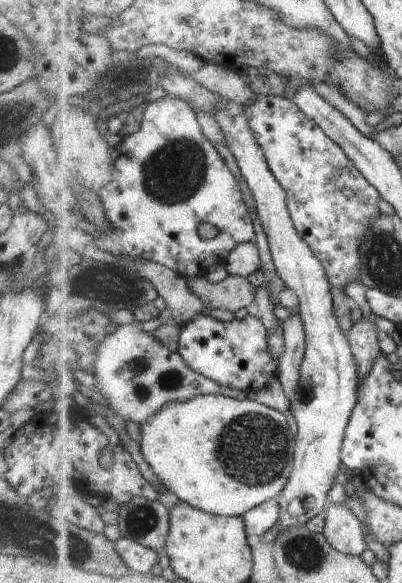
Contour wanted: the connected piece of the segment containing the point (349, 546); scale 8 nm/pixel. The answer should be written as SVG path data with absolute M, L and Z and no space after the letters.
M333 503L327 510L324 533L340 552L361 556L369 549L364 525L362 517L348 504Z

